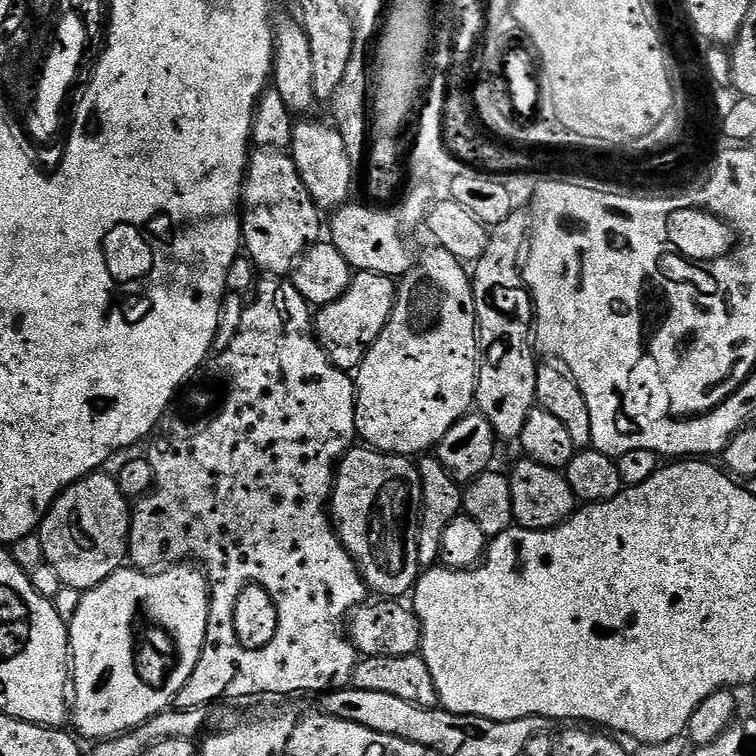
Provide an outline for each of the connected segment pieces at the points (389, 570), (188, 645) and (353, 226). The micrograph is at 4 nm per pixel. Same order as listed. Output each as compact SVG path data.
M354 446L340 459L336 482L332 485L330 515L344 549L355 556L369 589L381 597L407 597L422 575L418 562L418 534L423 501L420 469L409 457L392 456L389 452L378 452L367 446Z
M181 562L179 564L173 564L171 566L165 567L163 570L156 571L148 571L141 570L135 566L122 566L115 572L114 574L110 574L110 578L106 578L106 582L102 582L98 586L94 586L93 588L87 589L80 597L80 609L77 610L75 616L72 617L71 620L67 621L68 625L68 647L70 649L70 692L74 699L70 704L70 720L74 725L76 723L75 731L79 733L81 737L89 736L92 739L92 742L103 742L106 740L113 740L116 736L123 736L126 732L133 732L135 728L138 726L142 726L147 722L150 718L154 718L158 715L159 712L167 712L169 709L173 707L176 696L182 691L182 689L186 686L186 682L192 677L194 674L194 670L198 666L198 662L200 661L200 656L204 652L204 643L206 642L206 634L208 633L208 615L210 614L210 610L212 609L212 598L210 595L210 585L208 582L208 577L203 569L203 567L197 566L192 562Z
M349 202L343 208L337 208L331 213L332 236L330 243L339 250L342 258L356 272L377 272L393 278L403 278L408 275L414 263L412 248L404 241L402 224L394 215L379 212L376 208L367 208L364 204Z

